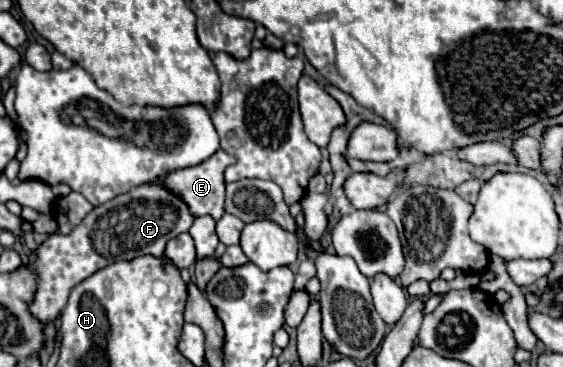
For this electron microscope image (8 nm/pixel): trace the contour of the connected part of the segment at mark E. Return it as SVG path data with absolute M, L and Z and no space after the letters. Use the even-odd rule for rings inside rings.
M218 149L210 159L202 161L194 167L176 169L172 173L166 173L166 175L158 177L154 183L160 183L168 191L176 193L176 197L180 197L188 205L188 209L194 217L210 215L214 221L218 221L224 215L224 169L228 165L232 165L232 157L228 157L228 153Z

